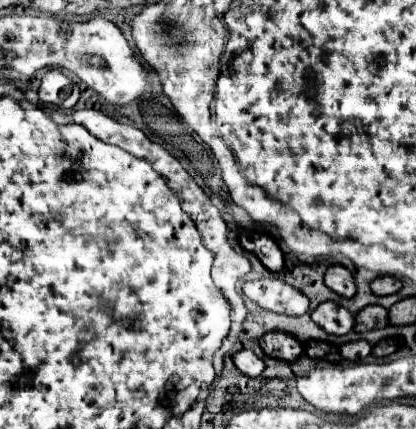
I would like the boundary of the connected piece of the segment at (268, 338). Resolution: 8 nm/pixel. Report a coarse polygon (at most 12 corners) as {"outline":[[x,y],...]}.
{"outline":[[267,332],[261,348],[271,358],[295,360],[303,344],[287,332]]}

